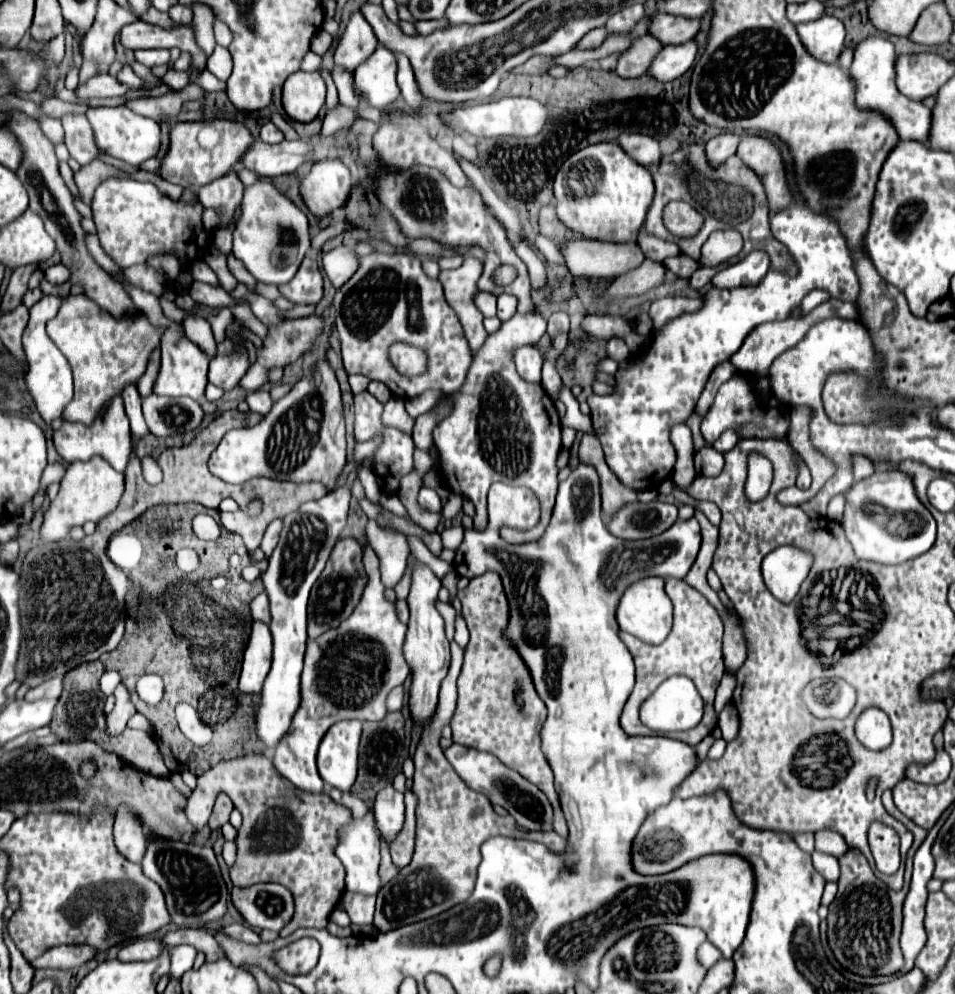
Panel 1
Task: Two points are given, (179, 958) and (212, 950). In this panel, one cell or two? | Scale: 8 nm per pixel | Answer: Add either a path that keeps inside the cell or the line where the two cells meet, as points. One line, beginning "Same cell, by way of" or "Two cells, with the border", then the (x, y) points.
Two cells, with the border (166, 946), (177, 946), (183, 943), (189, 943), (189, 945), (195, 946), (199, 951)

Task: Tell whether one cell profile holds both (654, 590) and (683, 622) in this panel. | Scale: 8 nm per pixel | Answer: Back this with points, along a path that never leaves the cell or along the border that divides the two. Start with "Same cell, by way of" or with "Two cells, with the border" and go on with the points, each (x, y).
Two cells, with the border (650, 644), (662, 644), (673, 628), (673, 604), (665, 592), (664, 579)

